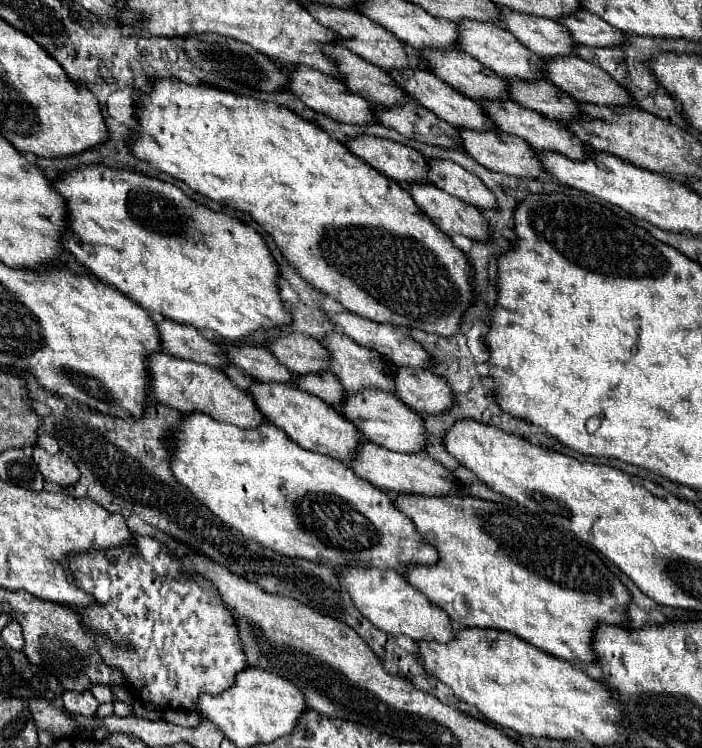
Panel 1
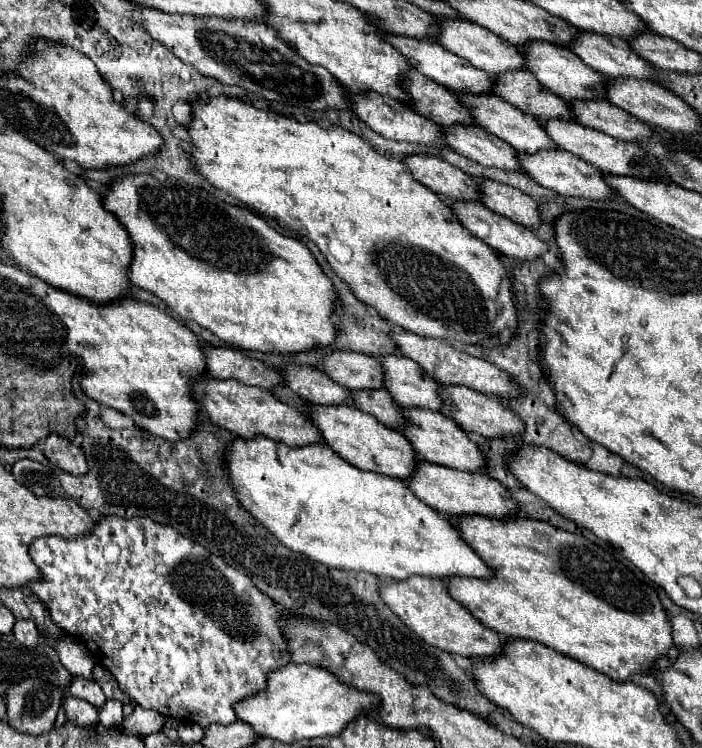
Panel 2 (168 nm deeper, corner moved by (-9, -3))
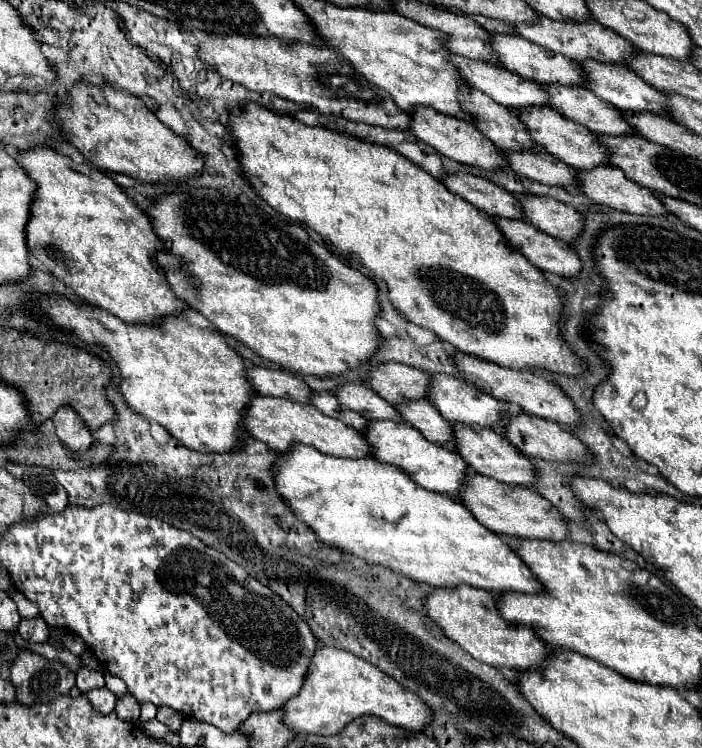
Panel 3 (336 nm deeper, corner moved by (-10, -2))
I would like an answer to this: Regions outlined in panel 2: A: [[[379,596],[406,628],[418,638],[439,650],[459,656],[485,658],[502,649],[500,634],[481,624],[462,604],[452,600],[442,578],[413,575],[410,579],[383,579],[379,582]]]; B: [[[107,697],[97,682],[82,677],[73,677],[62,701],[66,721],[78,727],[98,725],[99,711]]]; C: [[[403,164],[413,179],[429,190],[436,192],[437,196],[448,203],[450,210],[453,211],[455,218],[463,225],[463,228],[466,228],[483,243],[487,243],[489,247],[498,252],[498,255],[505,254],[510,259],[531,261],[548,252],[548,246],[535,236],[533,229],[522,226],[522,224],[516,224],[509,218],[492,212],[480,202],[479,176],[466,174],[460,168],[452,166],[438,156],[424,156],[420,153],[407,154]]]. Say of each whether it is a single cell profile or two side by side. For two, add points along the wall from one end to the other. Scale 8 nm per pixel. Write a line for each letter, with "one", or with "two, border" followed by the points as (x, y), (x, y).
A: one
B: two, border (66, 694), (84, 699), (97, 709)
C: two, border (479, 201), (453, 200), (448, 203)

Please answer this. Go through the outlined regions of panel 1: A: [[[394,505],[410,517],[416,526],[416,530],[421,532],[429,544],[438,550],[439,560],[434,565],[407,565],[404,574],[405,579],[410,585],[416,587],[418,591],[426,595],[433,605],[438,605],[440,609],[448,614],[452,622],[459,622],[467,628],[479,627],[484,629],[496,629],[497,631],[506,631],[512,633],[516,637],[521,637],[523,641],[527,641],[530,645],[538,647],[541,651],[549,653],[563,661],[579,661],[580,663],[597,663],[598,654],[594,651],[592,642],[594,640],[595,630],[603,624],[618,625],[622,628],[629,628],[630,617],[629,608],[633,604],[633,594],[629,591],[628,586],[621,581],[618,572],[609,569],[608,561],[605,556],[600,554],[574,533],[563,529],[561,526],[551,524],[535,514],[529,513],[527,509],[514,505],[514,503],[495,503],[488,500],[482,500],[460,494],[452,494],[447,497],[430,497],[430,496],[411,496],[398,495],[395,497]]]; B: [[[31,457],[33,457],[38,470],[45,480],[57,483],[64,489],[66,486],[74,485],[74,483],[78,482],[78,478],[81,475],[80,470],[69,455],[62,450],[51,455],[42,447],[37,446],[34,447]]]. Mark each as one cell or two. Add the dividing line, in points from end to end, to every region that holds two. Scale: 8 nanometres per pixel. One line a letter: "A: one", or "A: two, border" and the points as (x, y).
A: one
B: one

